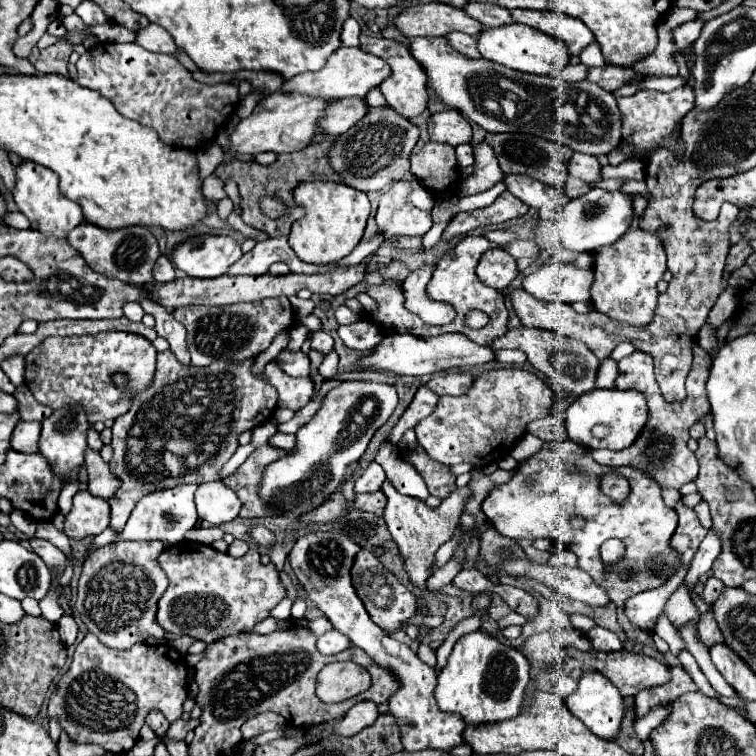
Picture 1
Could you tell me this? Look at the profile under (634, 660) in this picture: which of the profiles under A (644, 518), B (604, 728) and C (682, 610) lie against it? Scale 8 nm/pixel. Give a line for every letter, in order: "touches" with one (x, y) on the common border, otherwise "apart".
A: apart
B: touches (610, 682)
C: apart

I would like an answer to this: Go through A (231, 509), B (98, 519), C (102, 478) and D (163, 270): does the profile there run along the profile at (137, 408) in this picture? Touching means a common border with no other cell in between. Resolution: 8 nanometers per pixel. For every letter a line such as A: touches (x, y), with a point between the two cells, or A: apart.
A: touches (208, 481)
B: touches (109, 512)
C: touches (117, 477)
D: apart

